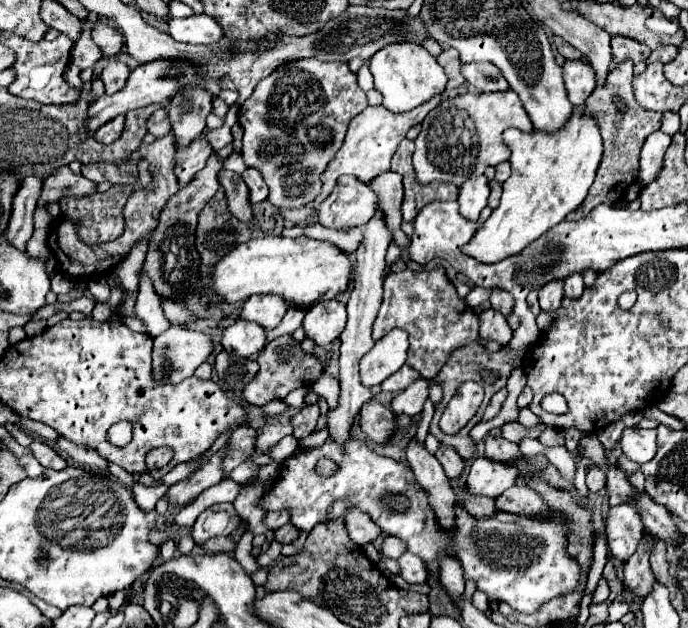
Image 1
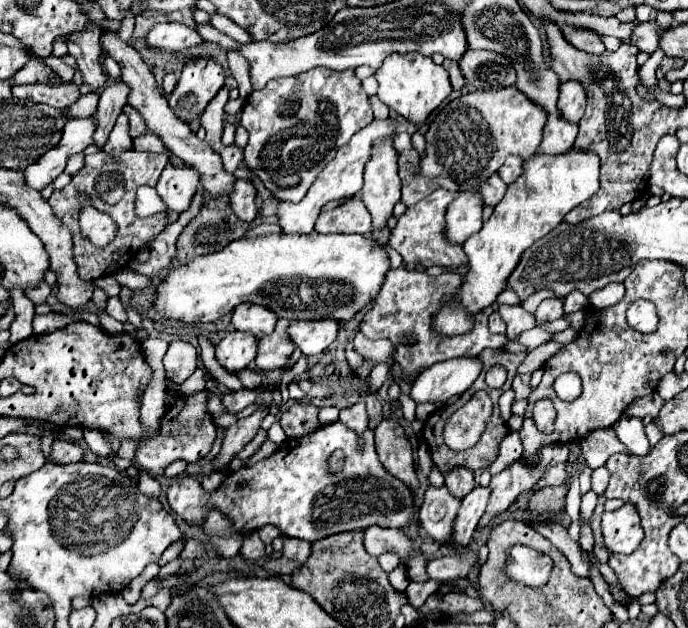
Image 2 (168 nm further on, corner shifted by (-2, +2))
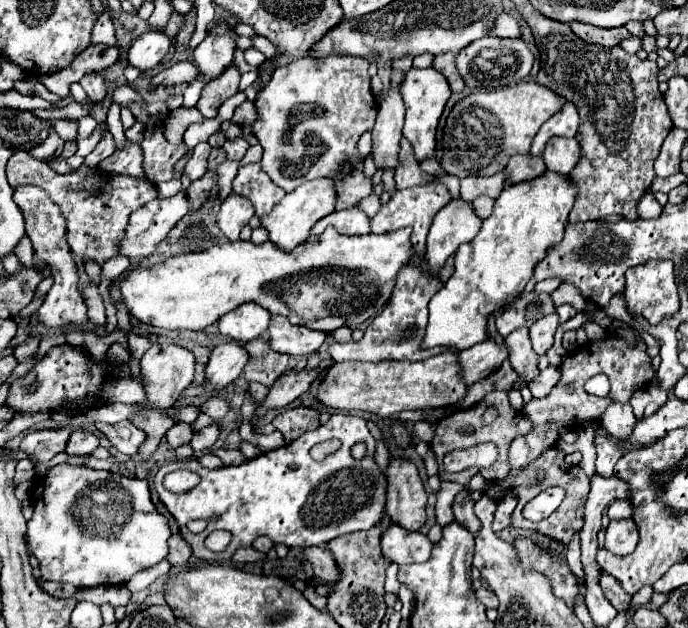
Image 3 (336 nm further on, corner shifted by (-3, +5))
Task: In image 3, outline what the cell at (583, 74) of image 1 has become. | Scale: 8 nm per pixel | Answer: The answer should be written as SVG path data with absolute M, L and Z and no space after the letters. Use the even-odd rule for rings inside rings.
M566 100L562 110L556 112L552 118L548 118L548 122L544 122L544 126L540 128L540 132L534 138L534 144L532 144L530 152L540 156L544 146L546 146L546 142L552 136L568 136L568 138L572 138L578 132L578 124L580 124L580 118L578 118L576 104Z

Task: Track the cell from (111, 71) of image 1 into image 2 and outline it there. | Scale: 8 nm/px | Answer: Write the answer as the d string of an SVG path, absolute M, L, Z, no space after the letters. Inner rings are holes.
M121 81L121 83L111 83L103 89L101 97L99 97L99 105L93 113L97 129L95 129L95 143L99 149L103 149L103 145L107 143L107 137L115 125L115 119L119 117L123 105L127 103L127 95L129 95L129 87Z

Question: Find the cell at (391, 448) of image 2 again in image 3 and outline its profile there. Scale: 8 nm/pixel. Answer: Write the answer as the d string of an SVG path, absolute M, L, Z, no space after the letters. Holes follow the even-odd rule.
M390 456L386 514L408 530L418 530L426 522L426 490L412 460Z

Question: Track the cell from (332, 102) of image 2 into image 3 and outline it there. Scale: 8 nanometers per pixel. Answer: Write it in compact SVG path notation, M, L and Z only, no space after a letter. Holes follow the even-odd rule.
M300 58L286 66L280 66L272 80L258 92L254 106L258 118L252 122L252 134L258 138L262 146L262 170L270 176L270 180L286 190L298 188L306 180L314 180L320 176L332 176L338 184L338 202L336 210L352 208L358 200L370 196L372 182L364 178L362 174L362 158L356 150L358 138L374 126L376 120L376 98L370 88L370 74L368 74L370 62L366 58L324 58L322 62L316 62L312 58ZM344 160L350 160L358 166L356 172L348 176L340 176L340 164Z

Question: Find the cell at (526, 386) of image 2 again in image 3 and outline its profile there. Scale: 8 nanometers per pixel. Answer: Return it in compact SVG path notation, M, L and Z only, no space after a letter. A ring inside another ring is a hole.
M548 366L544 372L540 372L534 380L532 380L532 396L534 398L546 398L552 390L552 386L558 382L560 378L560 370L556 366Z

